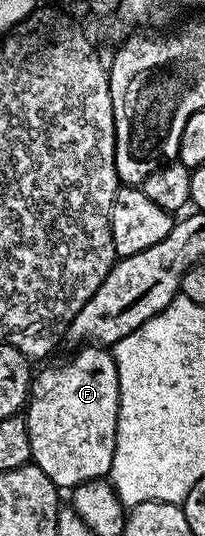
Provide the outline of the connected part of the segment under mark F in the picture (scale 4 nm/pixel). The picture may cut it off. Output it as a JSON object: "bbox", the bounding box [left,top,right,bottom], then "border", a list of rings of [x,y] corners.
{"bbox":[27,345,119,489],"border":[[[85,345],[74,359],[62,367],[45,367],[36,372],[27,400],[27,422],[31,437],[32,462],[58,489],[72,489],[93,479],[104,480],[111,469],[117,448],[117,418],[119,417],[119,373],[112,350],[101,345]]]}

